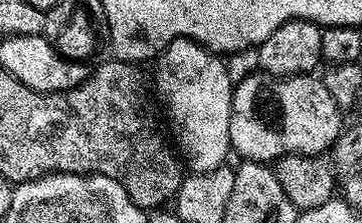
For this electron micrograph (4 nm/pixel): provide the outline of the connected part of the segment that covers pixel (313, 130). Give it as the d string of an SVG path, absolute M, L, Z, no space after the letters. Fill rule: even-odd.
M256 72L247 76L242 82L236 83L233 87L233 99L231 100L231 128L229 129L229 144L234 155L242 154L240 157L247 162L264 162L266 164L276 163L277 159L292 154L311 154L314 156L324 155L326 152L332 151L333 146L337 142L343 129L343 121L341 122L342 107L335 104L335 100L331 100L331 92L327 92L324 81L320 77L313 74L297 74L294 78L274 78L264 72Z

